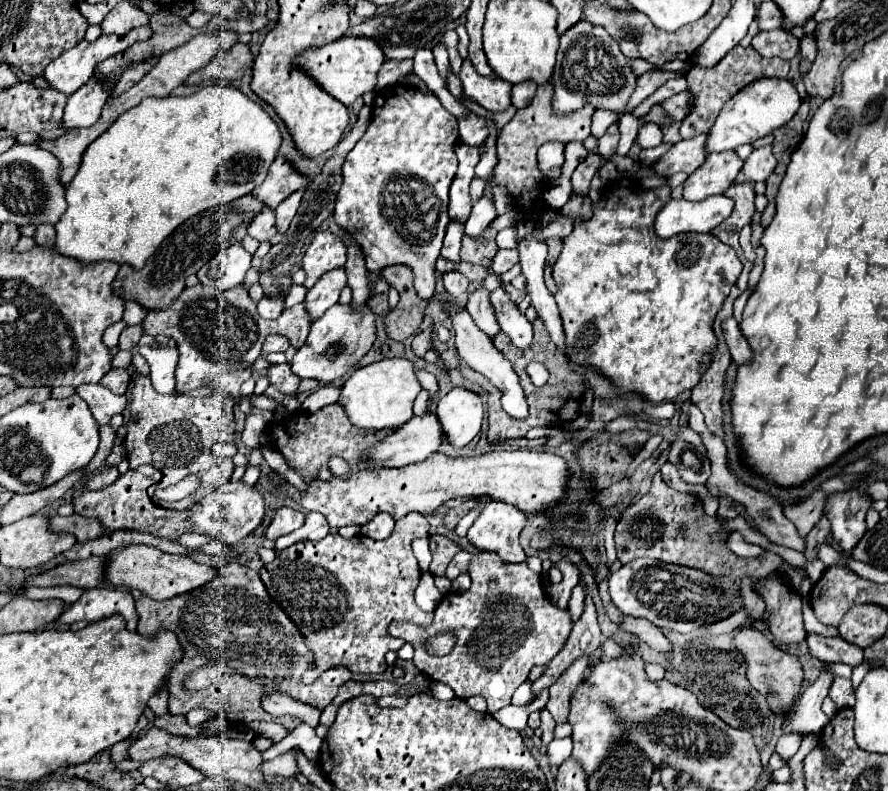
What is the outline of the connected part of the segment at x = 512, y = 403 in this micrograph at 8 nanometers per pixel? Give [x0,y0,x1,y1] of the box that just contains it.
[445,301,529,421]

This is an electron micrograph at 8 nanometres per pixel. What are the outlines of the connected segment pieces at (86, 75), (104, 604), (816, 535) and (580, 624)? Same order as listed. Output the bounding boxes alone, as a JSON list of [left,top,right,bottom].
[[43,25,151,95],[59,587,137,629],[805,517,829,563],[533,579,603,695]]

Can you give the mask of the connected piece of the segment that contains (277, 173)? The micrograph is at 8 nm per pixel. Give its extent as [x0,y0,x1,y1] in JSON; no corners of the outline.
[253,155,309,209]

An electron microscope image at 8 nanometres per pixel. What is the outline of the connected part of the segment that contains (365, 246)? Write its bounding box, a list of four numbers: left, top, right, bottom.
[335,85,457,299]

